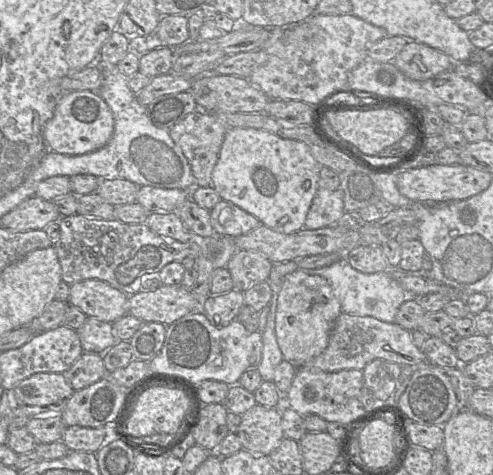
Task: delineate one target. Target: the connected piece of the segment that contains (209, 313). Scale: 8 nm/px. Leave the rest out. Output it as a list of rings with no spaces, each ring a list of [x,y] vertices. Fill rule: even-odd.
[[[232,289],[227,293],[210,295],[198,310],[205,314],[212,325],[221,328],[236,319],[244,305],[244,292]]]

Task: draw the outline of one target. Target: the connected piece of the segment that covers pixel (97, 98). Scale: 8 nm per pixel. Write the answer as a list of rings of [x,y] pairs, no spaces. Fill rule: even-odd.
[[[73,91],[58,102],[53,116],[43,129],[47,151],[65,155],[82,155],[105,146],[114,132],[112,112],[97,91]]]

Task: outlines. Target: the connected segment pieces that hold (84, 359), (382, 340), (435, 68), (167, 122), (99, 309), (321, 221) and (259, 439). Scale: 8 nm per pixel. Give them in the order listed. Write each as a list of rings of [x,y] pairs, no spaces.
[[[83,353],[63,375],[73,390],[78,391],[99,381],[106,373],[102,354]]]
[[[342,312],[331,329],[327,348],[301,367],[325,372],[346,369],[363,370],[375,359],[384,359],[401,366],[426,361],[422,350],[414,345],[411,331],[394,322],[383,322],[370,316],[355,316]]]
[[[406,44],[393,63],[408,78],[426,80],[452,68],[453,60],[445,53],[426,44]]]
[[[189,91],[158,97],[146,107],[151,123],[165,130],[170,130],[195,111],[197,111],[197,103]]]
[[[87,279],[70,285],[68,301],[89,318],[113,323],[128,314],[129,296],[108,283]]]
[[[340,188],[318,189],[303,228],[315,230],[335,225],[344,213],[343,192]]]
[[[256,404],[242,414],[236,434],[243,449],[268,456],[284,439],[280,409]]]

